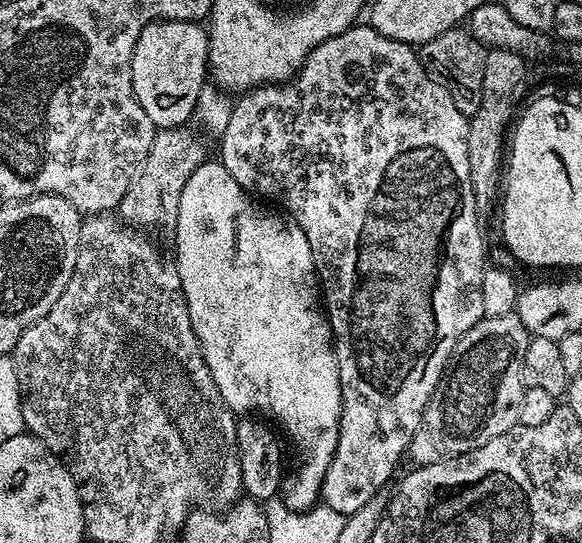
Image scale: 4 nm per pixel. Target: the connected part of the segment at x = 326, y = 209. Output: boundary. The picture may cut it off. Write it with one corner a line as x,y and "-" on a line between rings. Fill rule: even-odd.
353,25
346,28
342,33
338,33
326,41
322,41
322,45
318,45
309,53
303,65
300,66
298,74
291,81
285,81
279,85
253,87
251,91
241,94
235,100
232,112
230,113
230,125
226,125
226,133
221,135
218,140
218,146
220,146
218,159
219,162
224,164
225,169
230,173
230,177
234,177
234,181
238,181
238,185
242,185
245,191
251,193
253,196
263,197
265,200
277,199
281,203
279,206
299,225
302,233
306,233
306,241
310,241
310,253
314,253
316,274
322,288
322,303
326,308
328,321
332,324
332,334
336,349
336,364
338,365
338,373
340,374
340,432
338,433
338,449
334,453
334,461
330,461
330,469
326,469
326,477
324,478
324,484
320,492
322,494
322,503
344,516
358,513
358,509
362,509
362,505
366,505
366,501
370,501
370,497
379,495
385,490
384,486
387,485
388,478
395,473
396,466
400,463
400,458
405,458
408,447
412,443
414,433
420,427
420,415
426,409
426,405
430,401
434,389
439,385
440,378
444,376
444,369
448,366
448,361
452,357
452,350
455,349
458,341
471,327
485,318
485,313
482,309
482,277
484,276
486,260
484,260
484,235
480,232
480,219
482,219
482,215
481,212
476,210
476,198
474,197
474,189
470,183
470,153
468,152
469,116
463,115
458,109
458,105
452,100
452,92
448,90
447,86
439,78
433,77
420,64
420,56
411,46
402,41
391,40
390,37
383,36
382,33
376,32
371,25
360,26

